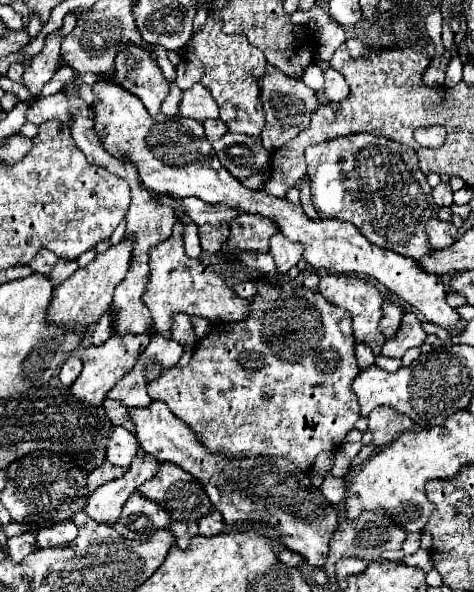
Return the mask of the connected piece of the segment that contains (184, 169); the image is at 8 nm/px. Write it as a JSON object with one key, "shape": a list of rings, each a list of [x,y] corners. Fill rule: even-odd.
{"shape":[[[100,81],[92,87],[92,91],[98,97],[98,103],[94,105],[96,127],[104,137],[106,149],[118,157],[128,157],[136,165],[146,189],[152,189],[160,195],[168,193],[178,199],[198,197],[206,203],[228,203],[230,207],[236,207],[244,213],[258,213],[262,217],[268,217],[280,227],[282,235],[304,245],[304,259],[314,269],[326,273],[370,275],[400,299],[404,299],[426,321],[444,329],[458,323],[458,313],[446,303],[446,291],[438,275],[426,273],[420,263],[410,257],[370,243],[350,221],[314,221],[304,213],[300,203],[274,199],[264,191],[246,189],[222,167],[222,163],[214,155],[212,145],[206,141],[202,123],[184,117],[168,117],[164,113],[152,117],[136,95],[130,95],[114,81]]]}

